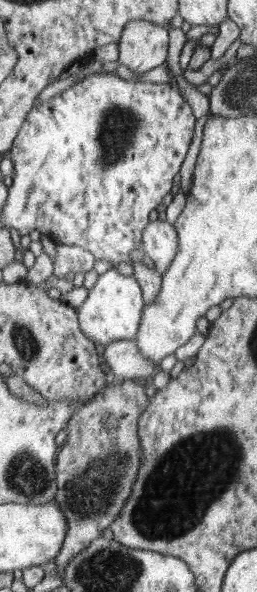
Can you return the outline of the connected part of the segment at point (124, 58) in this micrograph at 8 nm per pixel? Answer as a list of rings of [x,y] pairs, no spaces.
[[[131,22],[119,41],[118,61],[135,75],[143,75],[159,67],[167,59],[167,29],[150,22]]]

